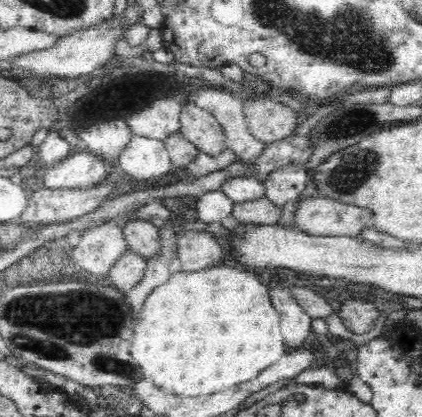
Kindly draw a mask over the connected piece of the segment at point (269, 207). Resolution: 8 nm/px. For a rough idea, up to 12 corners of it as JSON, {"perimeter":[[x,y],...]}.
{"perimeter":[[266,196],[236,202],[233,221],[273,225],[283,206]]}

